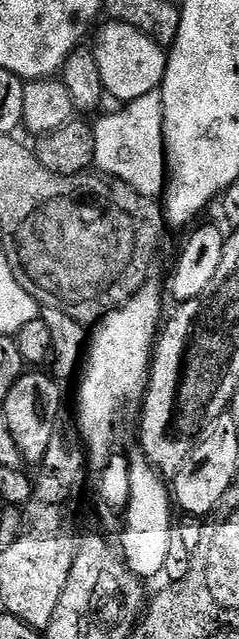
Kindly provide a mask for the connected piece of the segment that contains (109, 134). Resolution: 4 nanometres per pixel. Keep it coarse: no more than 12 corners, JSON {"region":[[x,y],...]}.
{"region":[[161,94],[93,124],[99,172],[147,197],[168,182]]}

